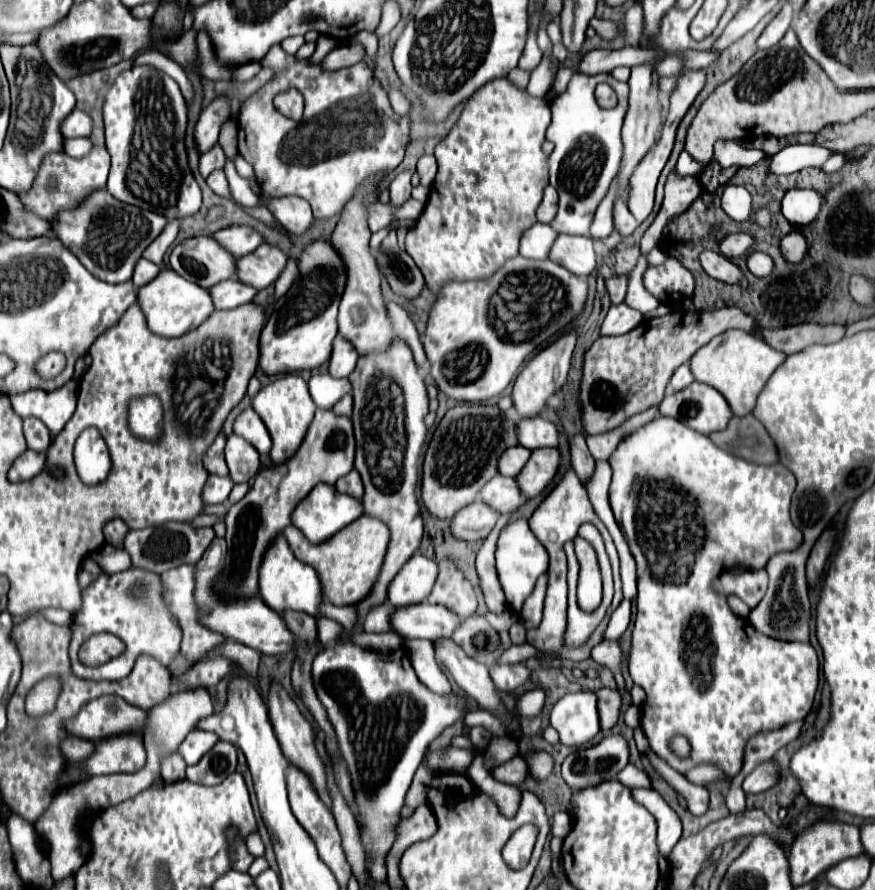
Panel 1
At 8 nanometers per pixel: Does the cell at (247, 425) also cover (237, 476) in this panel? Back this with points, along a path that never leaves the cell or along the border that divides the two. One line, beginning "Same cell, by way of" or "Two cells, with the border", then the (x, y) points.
Two cells, with the border (233, 434), (239, 435), (239, 437), (248, 441), (260, 454)

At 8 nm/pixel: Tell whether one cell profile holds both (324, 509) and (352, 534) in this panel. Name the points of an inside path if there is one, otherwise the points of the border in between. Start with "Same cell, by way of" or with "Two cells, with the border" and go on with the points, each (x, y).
Two cells, with the border (292, 524), (301, 531), (305, 539), (308, 539), (311, 543), (319, 544), (353, 523), (353, 521), (360, 519), (364, 514)

